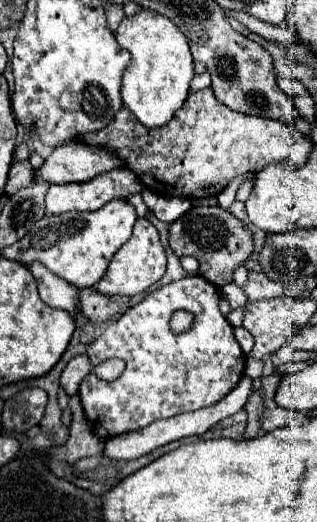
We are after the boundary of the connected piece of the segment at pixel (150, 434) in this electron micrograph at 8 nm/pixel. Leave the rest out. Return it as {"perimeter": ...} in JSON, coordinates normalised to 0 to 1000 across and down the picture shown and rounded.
{"perimeter":[[[763,718],[763,730],[751,730],[751,738],[738,741],[738,749],[726,749],[700,768],[688,768],[688,776],[662,776],[650,784],[625,784],[612,791],[574,791],[562,799],[543,799],[543,803],[524,803],[524,807],[486,807],[486,814],[467,814],[461,822],[442,822],[442,826],[423,826],[423,830],[385,830],[372,837],[347,837],[334,845],[334,860],[328,860],[328,872],[347,875],[347,879],[435,879],[536,845],[562,845],[574,837],[599,837],[599,833],[637,833],[650,830],[675,810],[738,795],[744,787],[757,787],[782,761],[789,761],[789,749],[795,749],[795,730],[789,722]]]}

